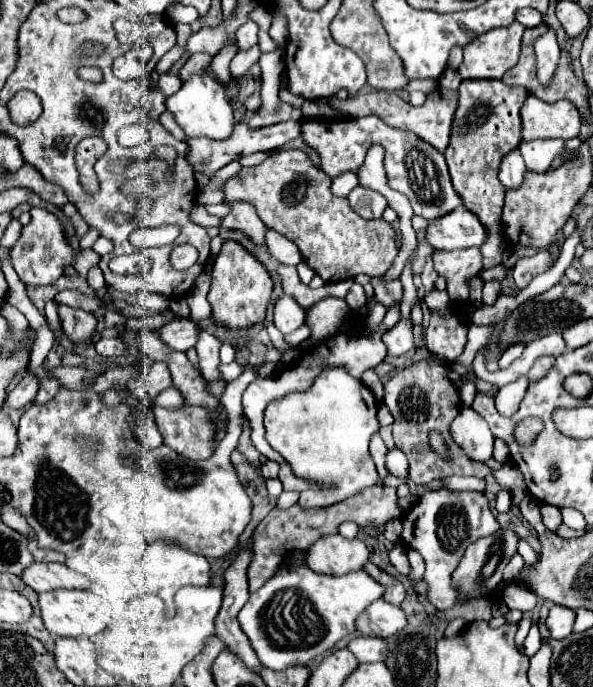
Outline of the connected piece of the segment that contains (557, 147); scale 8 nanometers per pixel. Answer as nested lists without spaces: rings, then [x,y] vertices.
[[[539,139],[539,141],[521,143],[521,153],[527,169],[533,173],[545,173],[557,155],[563,155],[567,161],[571,161],[575,155],[567,153],[563,145],[565,141],[561,139],[545,139],[545,141]]]

